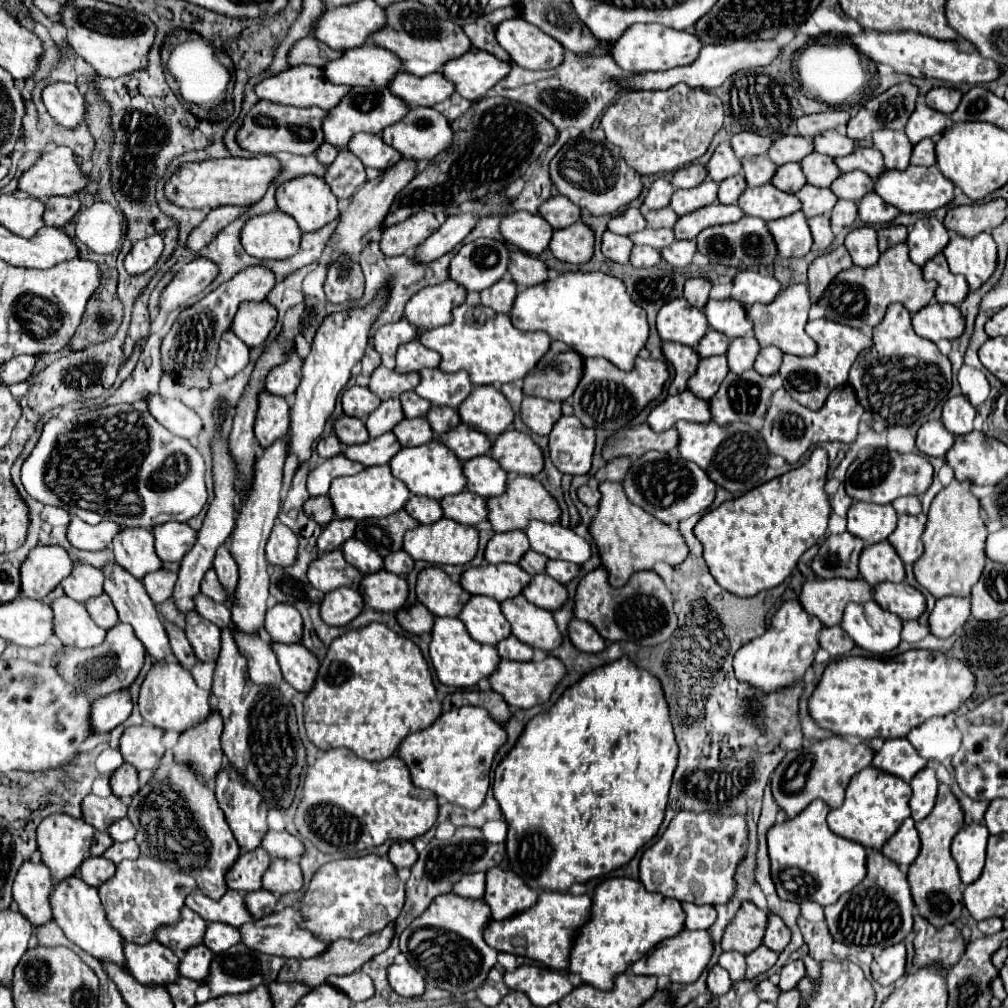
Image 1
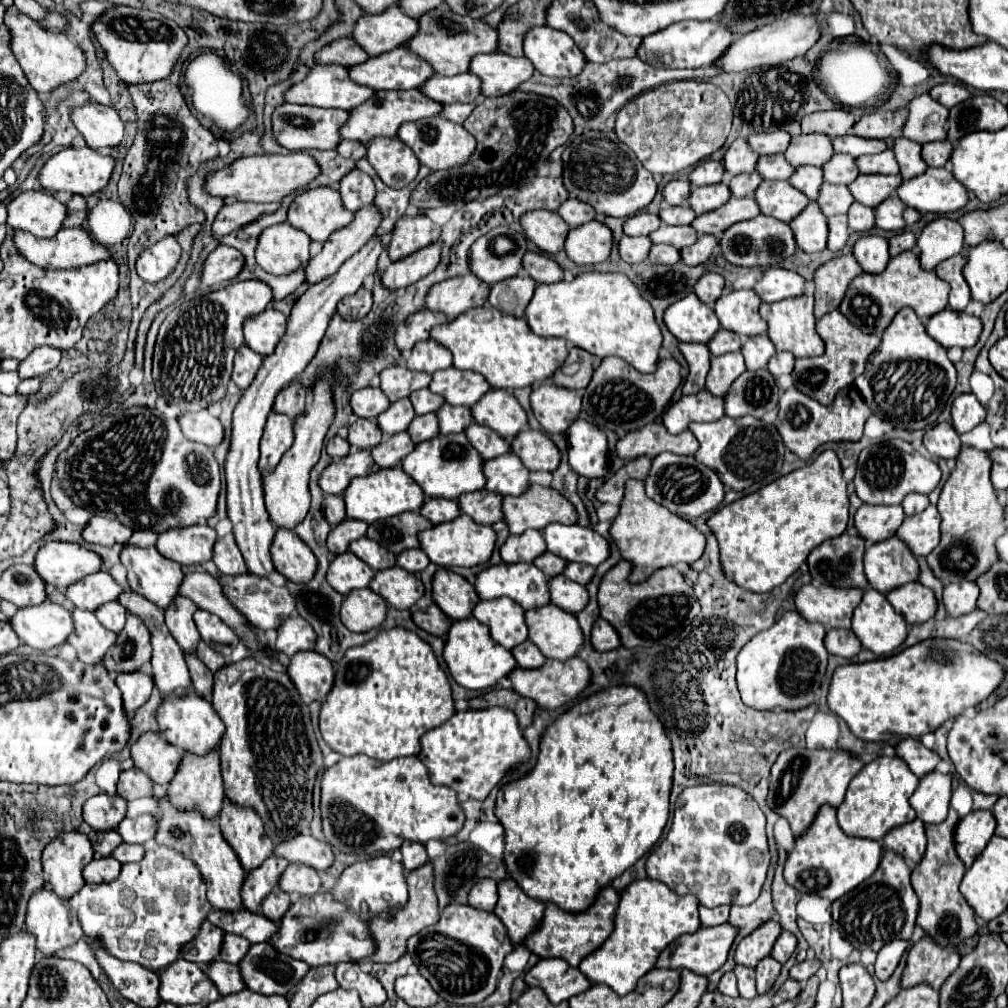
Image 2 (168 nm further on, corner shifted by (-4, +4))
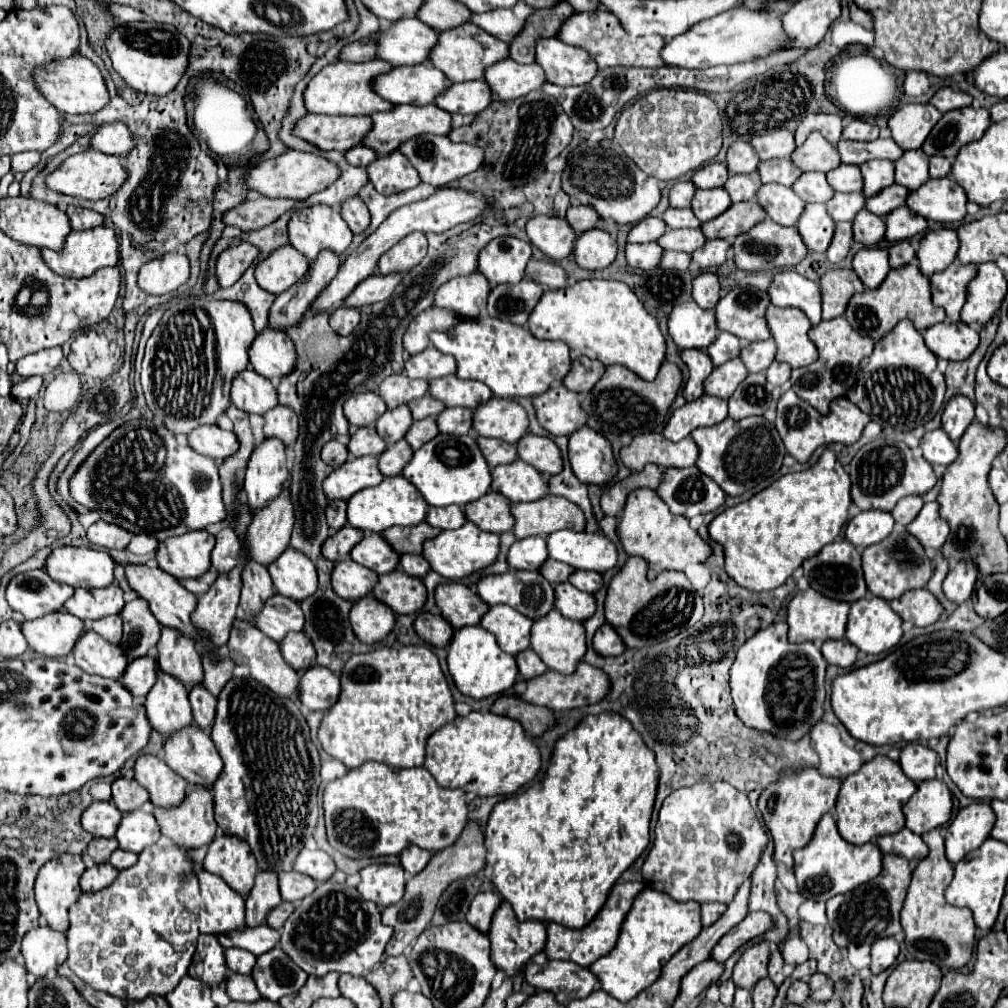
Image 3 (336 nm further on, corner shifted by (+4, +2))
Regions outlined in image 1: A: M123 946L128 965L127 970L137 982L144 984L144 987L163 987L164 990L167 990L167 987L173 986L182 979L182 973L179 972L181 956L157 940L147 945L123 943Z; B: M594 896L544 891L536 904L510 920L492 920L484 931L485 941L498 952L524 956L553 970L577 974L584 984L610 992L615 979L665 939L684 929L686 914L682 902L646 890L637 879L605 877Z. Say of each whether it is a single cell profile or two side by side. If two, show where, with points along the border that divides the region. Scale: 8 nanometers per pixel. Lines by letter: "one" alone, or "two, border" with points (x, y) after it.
A: one
B: two, border (592, 898), (590, 916), (586, 923), (577, 931), (570, 949), (568, 968)

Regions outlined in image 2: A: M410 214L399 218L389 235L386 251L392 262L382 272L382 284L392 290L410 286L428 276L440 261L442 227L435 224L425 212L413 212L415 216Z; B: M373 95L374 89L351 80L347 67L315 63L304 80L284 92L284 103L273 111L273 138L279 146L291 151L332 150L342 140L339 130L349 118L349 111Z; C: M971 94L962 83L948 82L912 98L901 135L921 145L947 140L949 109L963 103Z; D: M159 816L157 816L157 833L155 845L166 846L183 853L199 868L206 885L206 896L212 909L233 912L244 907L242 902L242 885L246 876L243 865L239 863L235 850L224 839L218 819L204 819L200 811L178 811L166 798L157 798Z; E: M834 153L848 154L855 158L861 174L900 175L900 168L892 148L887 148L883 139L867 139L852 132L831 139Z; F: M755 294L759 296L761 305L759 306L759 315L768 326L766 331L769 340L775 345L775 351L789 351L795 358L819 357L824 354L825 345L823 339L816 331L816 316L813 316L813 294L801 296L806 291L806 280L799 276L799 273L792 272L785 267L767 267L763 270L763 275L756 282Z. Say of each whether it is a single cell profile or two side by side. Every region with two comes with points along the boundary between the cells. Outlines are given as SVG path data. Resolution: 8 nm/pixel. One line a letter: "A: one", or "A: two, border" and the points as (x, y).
A: two, border (440, 238), (416, 251), (392, 262)
B: two, border (284, 102), (328, 108), (336, 107), (348, 112)
C: two, border (927, 93), (938, 101), (948, 109)
D: one
E: two, border (886, 147), (883, 151), (859, 155), (855, 158)
F: two, border (800, 296), (783, 298), (773, 302), (761, 301)

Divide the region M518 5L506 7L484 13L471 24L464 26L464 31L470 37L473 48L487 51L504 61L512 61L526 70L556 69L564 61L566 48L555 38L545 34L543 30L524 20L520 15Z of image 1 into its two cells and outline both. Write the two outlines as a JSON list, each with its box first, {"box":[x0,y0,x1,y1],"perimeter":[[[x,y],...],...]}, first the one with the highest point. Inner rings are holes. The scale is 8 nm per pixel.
[{"box":[464,5,520,61],"perimeter":[[[507,5],[506,7],[484,13],[471,24],[464,26],[464,31],[470,37],[473,48],[487,51],[493,56],[504,61],[510,61],[510,55],[499,45],[496,38],[496,30],[503,21],[520,17],[520,7],[518,5]]]},{"box":[496,17,566,70],"perimeter":[[[523,17],[508,19],[499,24],[496,38],[508,55],[510,61],[526,70],[551,70],[556,69],[564,61],[566,48],[555,38],[545,34],[543,30],[524,20]]]}]

